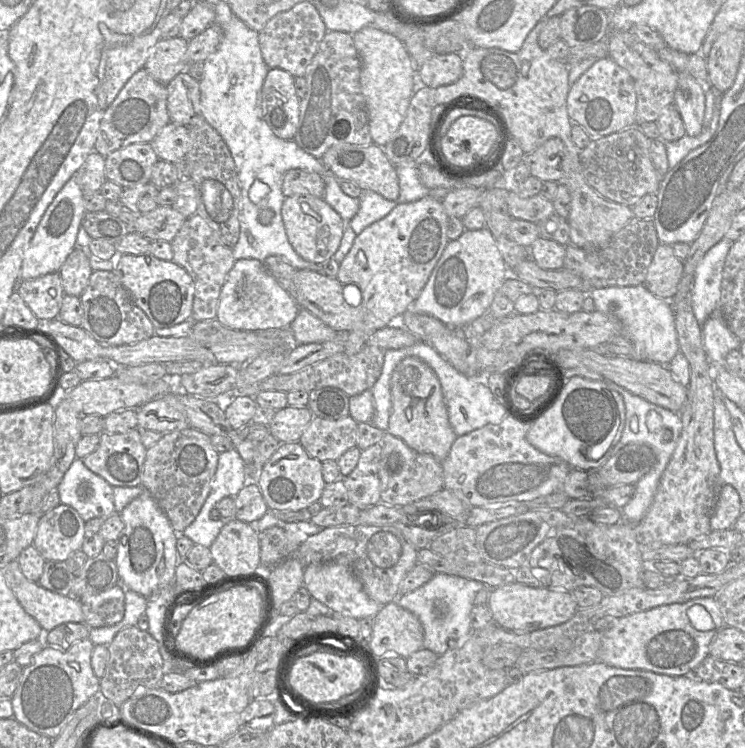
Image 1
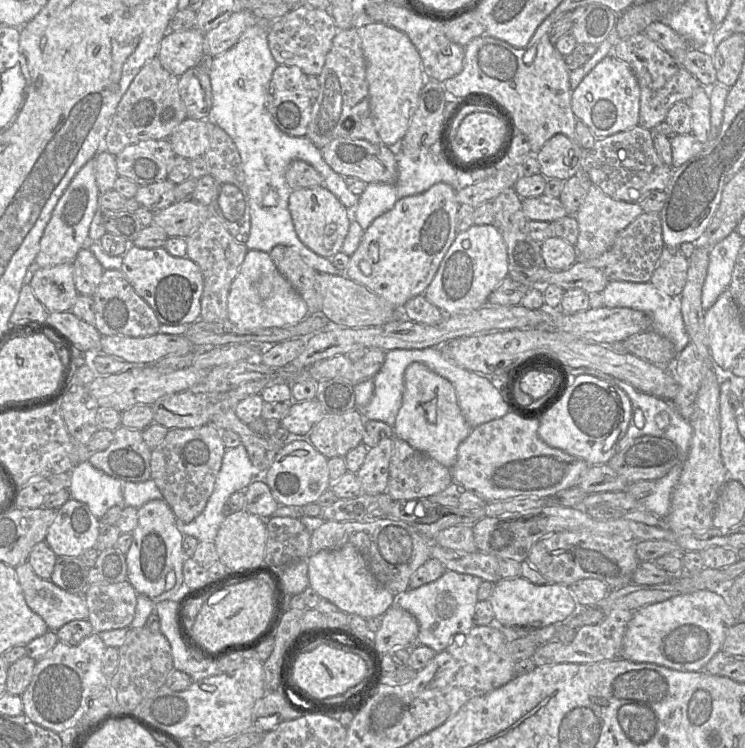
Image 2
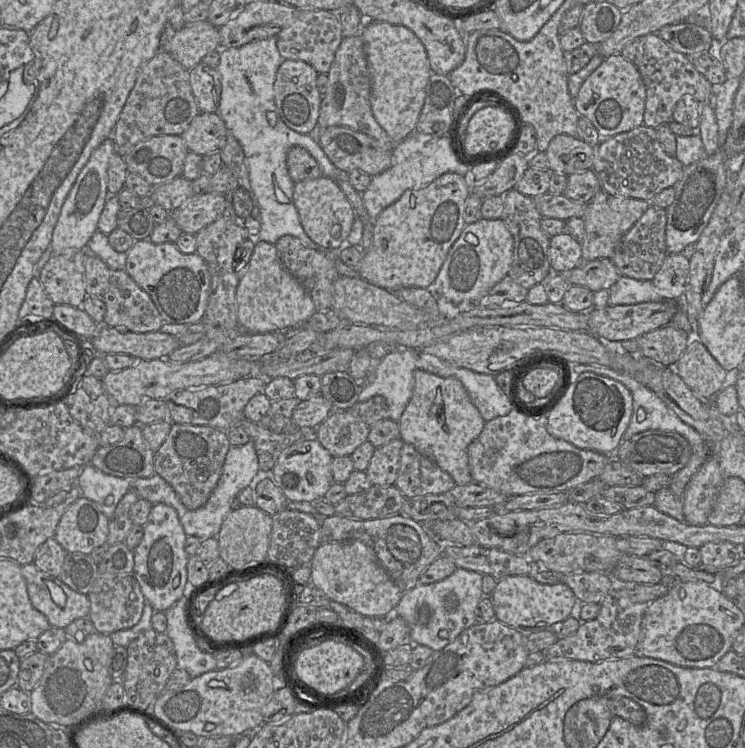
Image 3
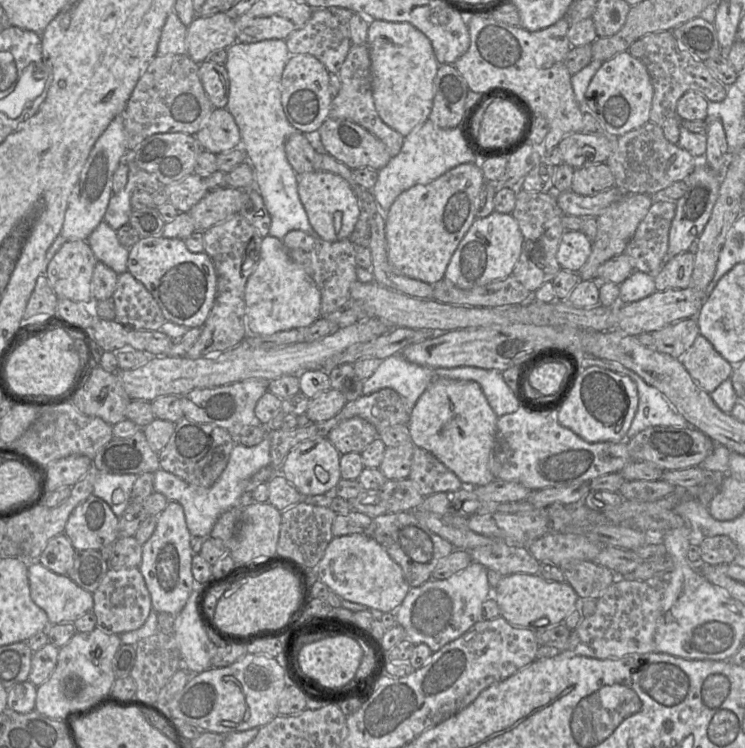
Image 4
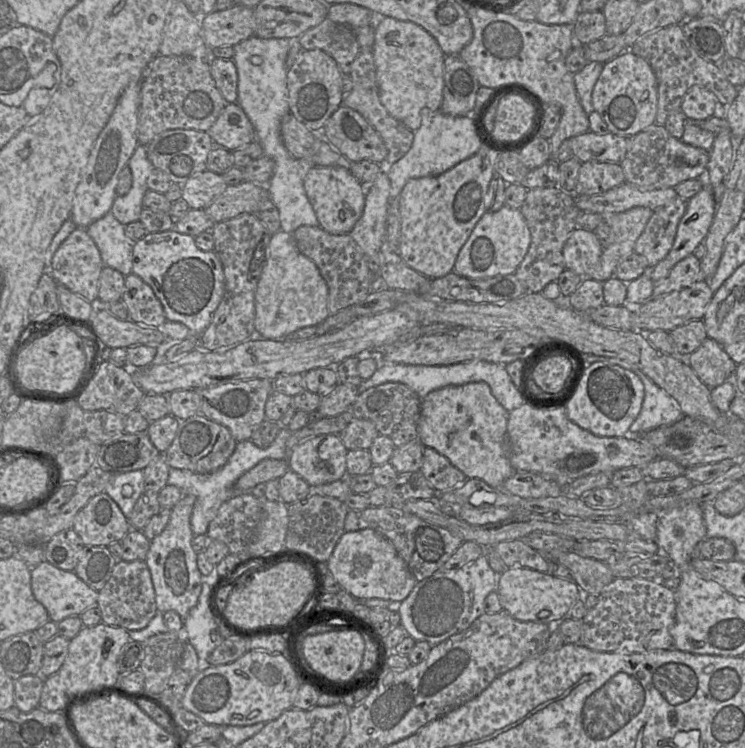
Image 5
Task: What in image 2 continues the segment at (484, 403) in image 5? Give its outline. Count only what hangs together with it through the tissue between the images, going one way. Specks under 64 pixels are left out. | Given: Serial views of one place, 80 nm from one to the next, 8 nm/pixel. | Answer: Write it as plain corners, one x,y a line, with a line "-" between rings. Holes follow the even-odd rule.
420,362
409,364
404,372
402,405
393,428
394,437
401,438
418,451
450,469
456,463
459,445
469,436
473,429
461,412
453,385

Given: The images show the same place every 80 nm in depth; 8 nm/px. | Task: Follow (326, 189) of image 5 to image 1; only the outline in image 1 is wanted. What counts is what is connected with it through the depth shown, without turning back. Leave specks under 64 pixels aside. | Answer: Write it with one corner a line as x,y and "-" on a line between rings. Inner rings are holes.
310,195
285,198
281,215
292,248
301,258
313,263
326,262
335,254
347,225
324,198

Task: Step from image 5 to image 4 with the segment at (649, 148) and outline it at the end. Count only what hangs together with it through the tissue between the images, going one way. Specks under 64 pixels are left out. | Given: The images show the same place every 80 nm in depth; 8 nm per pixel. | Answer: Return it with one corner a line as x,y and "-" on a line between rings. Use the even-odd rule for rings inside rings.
648,122
644,126
614,138
614,150
606,161
614,178
615,187
626,194
653,196
657,192
683,181
702,161
666,140
659,125

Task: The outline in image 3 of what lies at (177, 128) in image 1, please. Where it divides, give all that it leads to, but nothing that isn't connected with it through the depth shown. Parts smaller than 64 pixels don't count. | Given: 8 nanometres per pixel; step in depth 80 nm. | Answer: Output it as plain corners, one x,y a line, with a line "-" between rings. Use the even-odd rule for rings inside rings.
200,113
181,137
189,152
204,156
219,152
229,131
218,113

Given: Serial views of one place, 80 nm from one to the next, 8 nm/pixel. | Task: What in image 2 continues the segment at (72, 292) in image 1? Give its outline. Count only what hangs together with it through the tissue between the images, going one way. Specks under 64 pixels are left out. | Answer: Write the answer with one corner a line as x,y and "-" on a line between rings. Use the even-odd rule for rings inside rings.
83,247
72,262
75,287
80,295
92,296
105,269
88,247

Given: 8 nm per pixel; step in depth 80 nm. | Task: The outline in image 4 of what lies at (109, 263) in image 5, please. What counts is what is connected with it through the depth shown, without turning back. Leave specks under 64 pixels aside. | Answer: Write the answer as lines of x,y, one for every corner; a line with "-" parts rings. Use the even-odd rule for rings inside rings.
102,221
90,234
87,242
98,261
121,274
128,271
130,249
119,242
116,231

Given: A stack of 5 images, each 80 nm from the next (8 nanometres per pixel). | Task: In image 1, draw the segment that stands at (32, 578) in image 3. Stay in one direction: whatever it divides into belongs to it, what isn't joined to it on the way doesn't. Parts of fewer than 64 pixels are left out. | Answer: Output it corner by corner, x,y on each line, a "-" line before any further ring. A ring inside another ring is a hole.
17,560
1,568
5,580
24,610
48,632
68,622
84,623
81,602
74,596
61,595
28,580

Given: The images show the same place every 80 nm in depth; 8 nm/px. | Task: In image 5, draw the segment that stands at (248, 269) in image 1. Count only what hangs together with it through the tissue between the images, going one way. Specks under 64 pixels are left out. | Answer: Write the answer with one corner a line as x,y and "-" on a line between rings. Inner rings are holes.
278,231
270,237
267,246
267,262
255,292
255,332
267,340
283,340
293,332
317,326
328,316
328,286
316,264
297,248
293,233

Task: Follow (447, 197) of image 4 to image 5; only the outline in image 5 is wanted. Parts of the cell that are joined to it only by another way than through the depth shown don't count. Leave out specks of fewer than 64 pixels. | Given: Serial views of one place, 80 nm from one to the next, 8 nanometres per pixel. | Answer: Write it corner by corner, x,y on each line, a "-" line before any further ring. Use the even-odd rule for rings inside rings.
481,145
471,157
446,172
409,180
399,195
400,256
412,269
433,280
452,272
459,251
489,209
489,185
499,152

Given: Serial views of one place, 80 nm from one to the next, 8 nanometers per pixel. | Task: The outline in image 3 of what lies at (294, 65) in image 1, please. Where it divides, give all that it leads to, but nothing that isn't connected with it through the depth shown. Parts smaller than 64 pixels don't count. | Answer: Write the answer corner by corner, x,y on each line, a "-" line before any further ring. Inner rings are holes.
299,10
294,21
282,29
276,36
277,48
284,60
300,60
311,65
319,74
327,74
334,60
335,53
344,38
338,18
328,10

